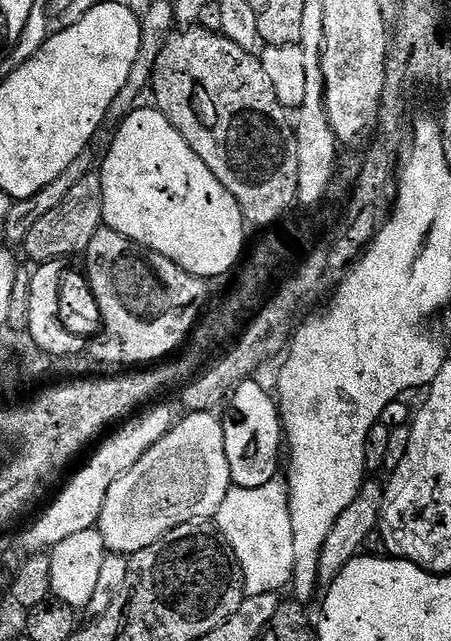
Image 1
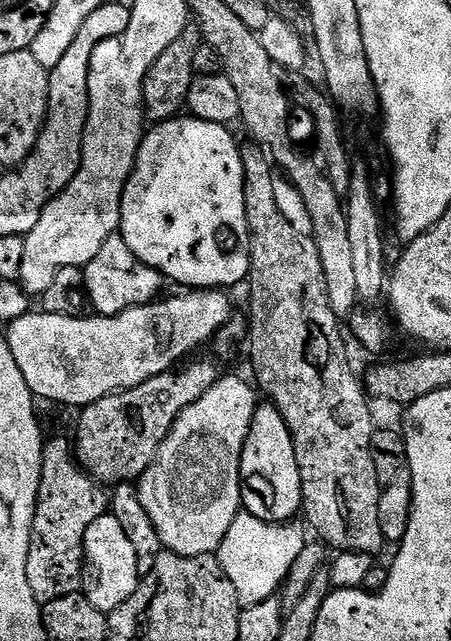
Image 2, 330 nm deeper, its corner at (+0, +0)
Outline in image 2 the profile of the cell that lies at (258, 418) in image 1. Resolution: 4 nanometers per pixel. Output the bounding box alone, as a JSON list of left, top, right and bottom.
[240,402,303,524]

